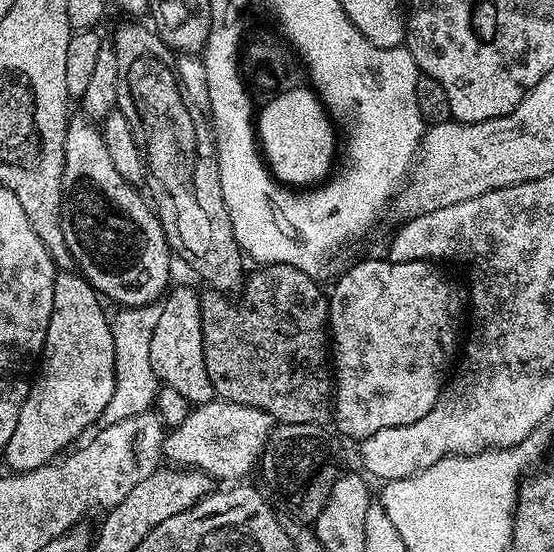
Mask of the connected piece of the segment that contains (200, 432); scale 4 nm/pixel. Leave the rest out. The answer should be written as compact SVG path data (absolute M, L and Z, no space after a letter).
M215 398L214 400L212 400L211 402L207 402L206 404L196 405L196 407L194 407L192 411L190 411L189 417L186 418L186 420L184 420L181 425L178 426L178 428L172 429L172 431L170 431L168 435L166 435L163 456L170 465L180 466L183 468L197 468L199 469L199 471L206 472L208 476L213 477L214 481L221 482L221 480L229 480L225 482L237 482L240 481L237 480L240 478L240 476L245 476L248 474L249 471L252 470L252 468L254 471L254 469L258 467L261 456L265 452L265 444L269 440L269 434L273 431L274 427L275 421L273 417L269 416L268 413L266 413L263 409L252 408L249 405L233 404L231 401Z

